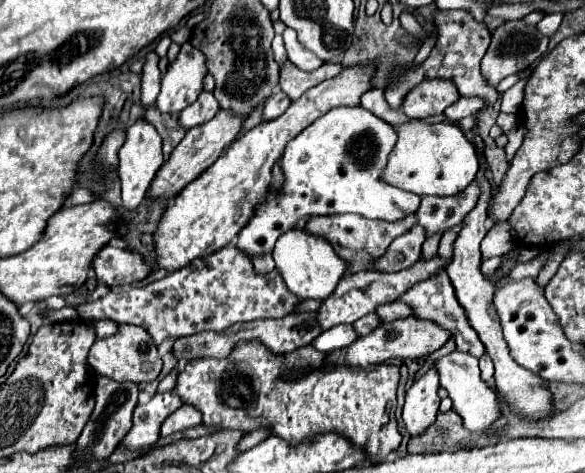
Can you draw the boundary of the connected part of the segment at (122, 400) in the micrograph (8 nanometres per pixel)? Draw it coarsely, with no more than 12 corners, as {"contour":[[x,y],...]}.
{"contour":[[97,377],[95,411],[77,441],[107,457],[131,429],[139,385]]}

